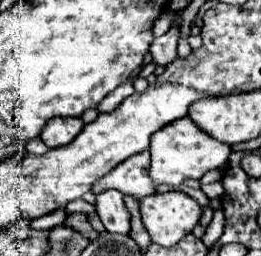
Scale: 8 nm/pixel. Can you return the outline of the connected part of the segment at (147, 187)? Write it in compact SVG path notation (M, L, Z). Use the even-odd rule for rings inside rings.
M148 151L136 153L136 157L122 161L112 173L96 181L92 191L100 193L104 189L120 189L124 195L142 199L146 195L152 195L156 187L148 177L148 169L150 169L150 153Z

